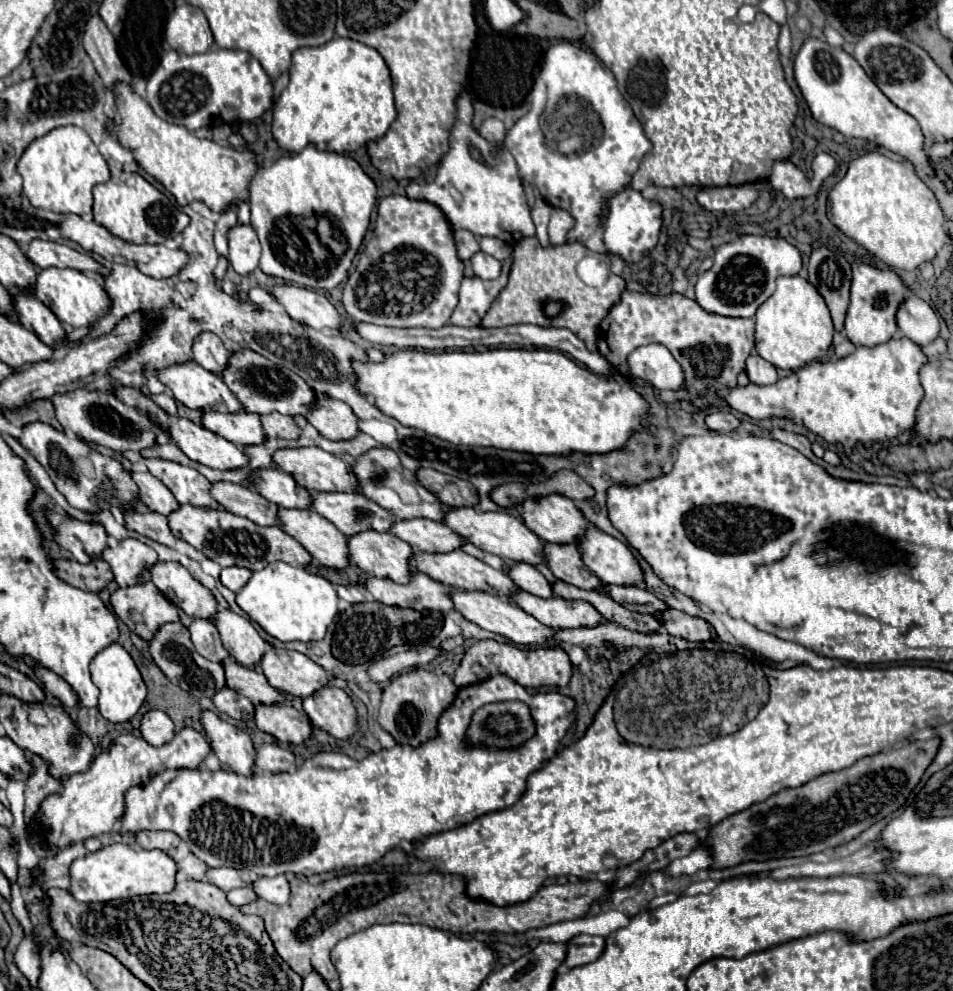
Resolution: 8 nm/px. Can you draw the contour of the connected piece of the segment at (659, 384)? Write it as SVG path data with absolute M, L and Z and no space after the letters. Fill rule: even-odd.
M644 345L628 355L628 383L642 379L656 389L684 389L686 375L682 365L672 357L664 345Z

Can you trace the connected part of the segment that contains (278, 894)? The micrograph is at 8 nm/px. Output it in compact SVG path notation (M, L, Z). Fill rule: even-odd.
M276 875L276 877L260 877L258 881L254 881L254 891L258 893L258 897L270 901L270 903L286 903L290 889L288 889L288 879L284 875Z

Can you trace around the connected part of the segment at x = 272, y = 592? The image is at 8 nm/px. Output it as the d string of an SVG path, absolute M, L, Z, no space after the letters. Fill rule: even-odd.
M282 561L268 563L262 571L254 571L250 581L236 595L236 603L268 635L280 641L322 641L338 613L338 595L330 581Z

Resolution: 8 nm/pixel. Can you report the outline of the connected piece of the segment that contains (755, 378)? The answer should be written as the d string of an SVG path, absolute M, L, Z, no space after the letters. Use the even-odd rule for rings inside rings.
M750 355L746 359L746 373L748 373L748 379L756 385L770 385L778 381L776 367L766 359L762 359L760 355Z

